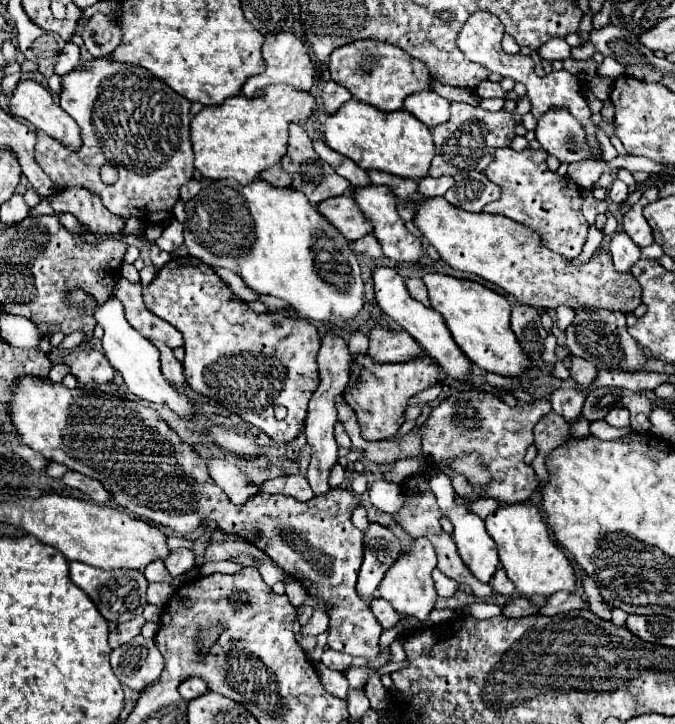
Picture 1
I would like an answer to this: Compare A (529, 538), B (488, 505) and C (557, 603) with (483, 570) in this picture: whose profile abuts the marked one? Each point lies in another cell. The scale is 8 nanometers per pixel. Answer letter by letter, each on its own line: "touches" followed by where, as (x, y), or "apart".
A: touches (493, 542)
B: touches (475, 512)
C: apart

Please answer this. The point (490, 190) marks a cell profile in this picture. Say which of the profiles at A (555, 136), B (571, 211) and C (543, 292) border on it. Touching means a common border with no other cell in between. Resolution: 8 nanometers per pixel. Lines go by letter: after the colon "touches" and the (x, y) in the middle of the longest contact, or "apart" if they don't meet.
A: apart
B: touches (495, 184)
C: touches (459, 207)

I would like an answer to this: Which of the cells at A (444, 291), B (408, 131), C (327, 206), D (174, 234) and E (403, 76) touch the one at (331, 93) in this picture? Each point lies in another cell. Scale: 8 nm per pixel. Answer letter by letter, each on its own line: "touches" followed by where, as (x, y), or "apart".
A: apart
B: touches (341, 106)
C: apart
D: apart
E: touches (343, 86)

